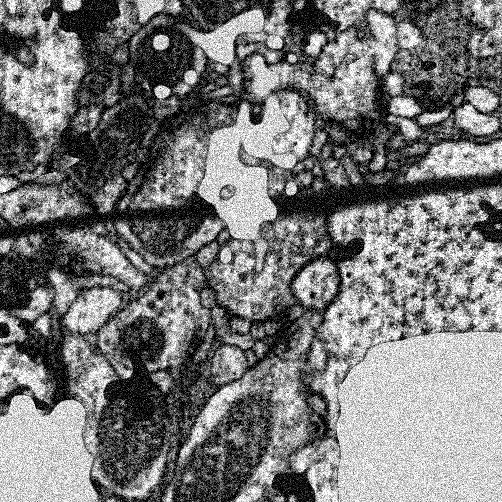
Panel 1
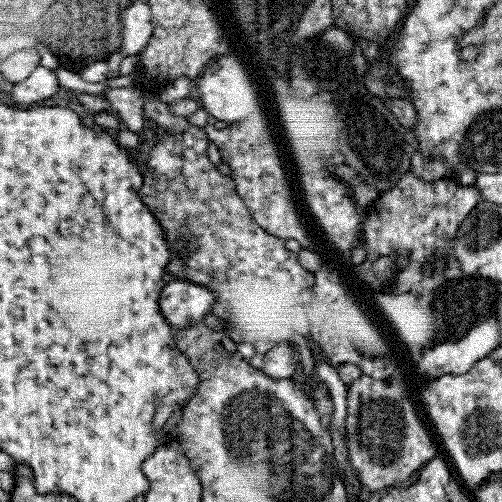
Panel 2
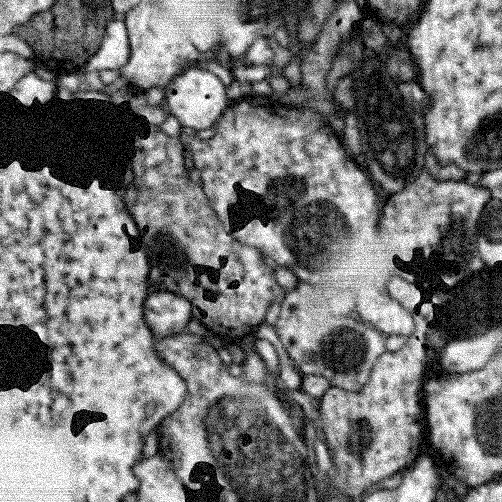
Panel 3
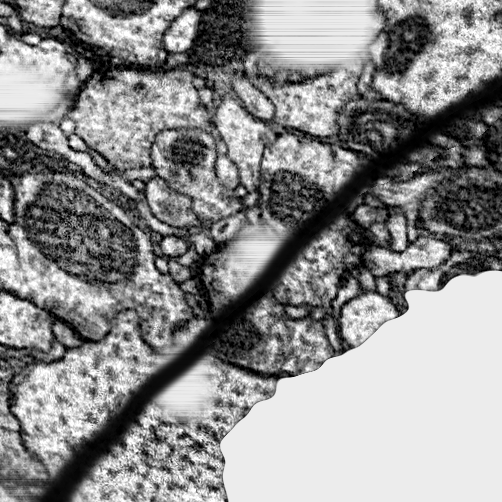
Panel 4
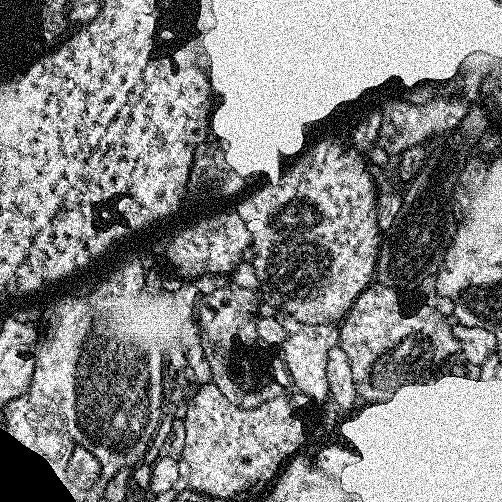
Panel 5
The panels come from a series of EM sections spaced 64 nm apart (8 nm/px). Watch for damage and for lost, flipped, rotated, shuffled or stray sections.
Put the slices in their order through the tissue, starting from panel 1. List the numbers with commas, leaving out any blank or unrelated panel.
1, 2, 3, 5, 4

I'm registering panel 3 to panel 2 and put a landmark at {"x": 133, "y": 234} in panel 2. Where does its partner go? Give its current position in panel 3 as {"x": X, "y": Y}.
{"x": 120, "y": 240}

